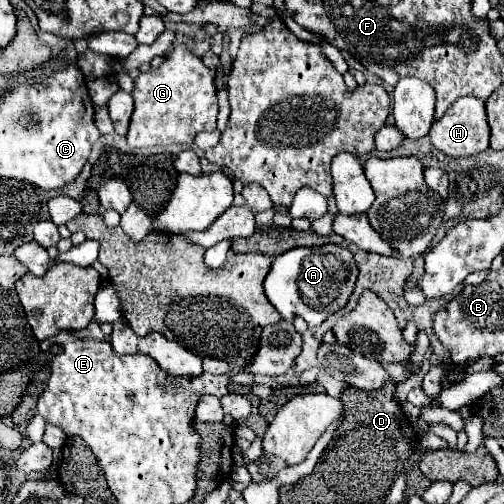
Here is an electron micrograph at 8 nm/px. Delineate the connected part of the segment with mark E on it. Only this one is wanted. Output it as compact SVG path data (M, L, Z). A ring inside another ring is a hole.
M282 319L276 325L264 327L260 335L260 347L252 357L252 363L248 363L246 367L234 367L224 375L202 373L198 377L182 377L182 385L178 385L178 381L172 375L168 375L154 359L148 359L148 355L116 355L112 351L110 341L100 341L90 337L80 339L74 337L70 331L62 331L58 337L62 343L62 353L58 353L52 359L52 373L44 391L40 393L36 413L42 415L46 423L64 429L66 435L78 435L86 441L86 445L98 459L98 465L108 481L108 487L124 487L126 493L136 491L140 495L146 489L150 489L150 479L152 483L156 483L160 477L168 479L174 477L174 471L178 477L178 459L200 459L202 437L192 427L194 411L200 395L222 397L226 393L226 385L230 377L236 373L270 375L270 377L284 375L292 367L294 359L300 355L300 347L302 347L300 333L296 333L290 321Z

